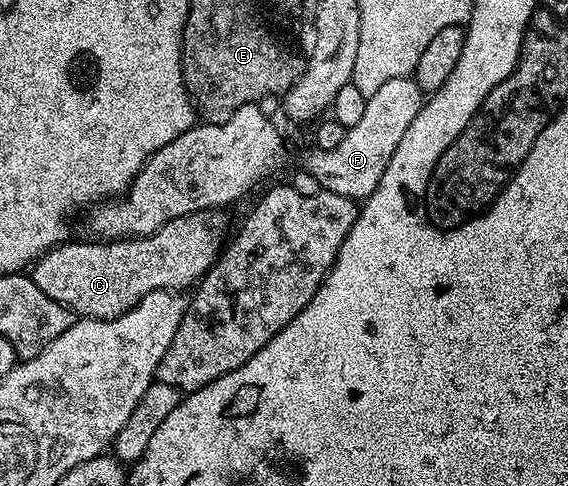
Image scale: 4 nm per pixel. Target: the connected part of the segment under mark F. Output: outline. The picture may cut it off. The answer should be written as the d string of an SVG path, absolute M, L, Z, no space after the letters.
M411 76L385 82L377 94L367 97L365 114L357 121L357 126L347 129L345 138L341 138L333 150L311 150L305 170L317 178L320 189L324 192L341 194L356 202L366 200L369 194L373 194L373 190L377 190L377 182L381 182L381 174L385 174L385 166L389 166L393 150L397 150L405 130L409 130L413 118L417 118L422 110L424 99L425 93Z

